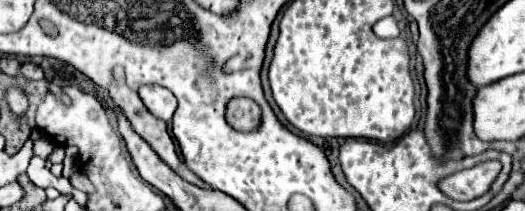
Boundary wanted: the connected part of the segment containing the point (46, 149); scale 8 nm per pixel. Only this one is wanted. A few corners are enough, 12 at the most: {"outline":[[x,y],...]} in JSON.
{"outline":[[47,135],[33,141],[33,153],[45,159],[57,147]]}

